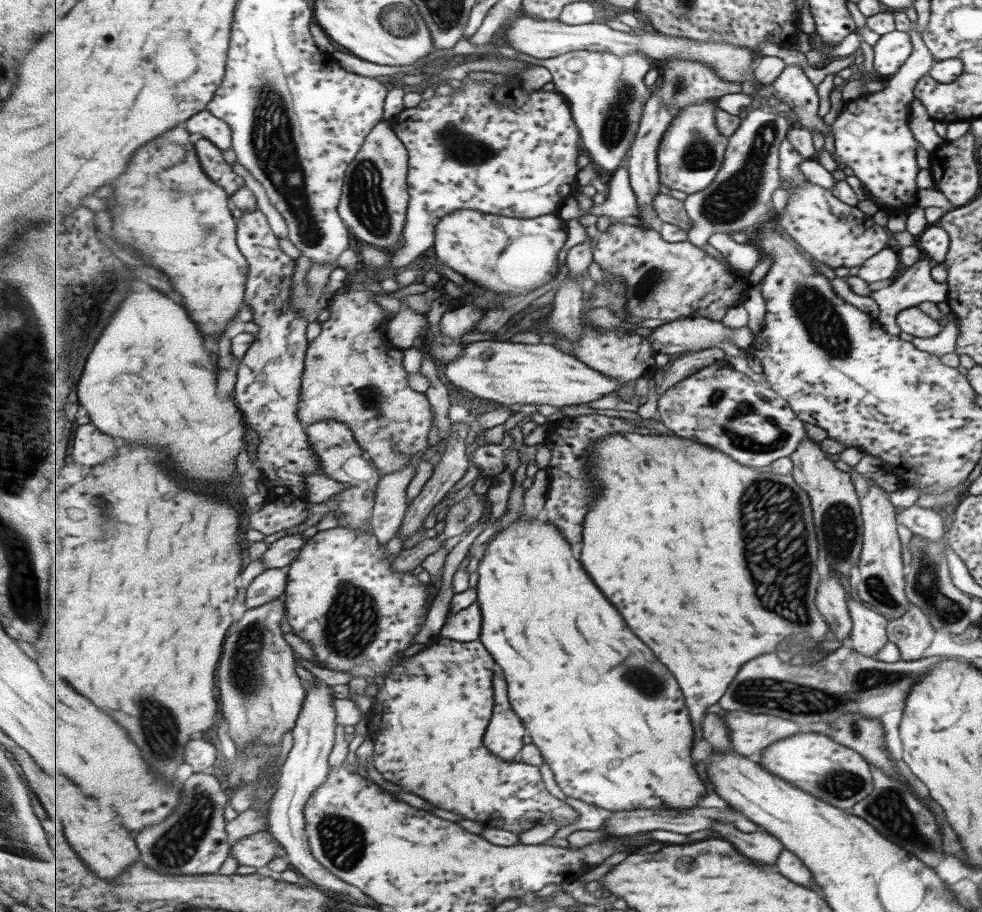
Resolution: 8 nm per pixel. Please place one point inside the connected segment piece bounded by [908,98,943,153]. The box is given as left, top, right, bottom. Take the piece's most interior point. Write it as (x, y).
(920, 123)

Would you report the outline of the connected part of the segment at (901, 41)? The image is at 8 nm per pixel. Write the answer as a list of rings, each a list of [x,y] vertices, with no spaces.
[[[893,29],[881,35],[872,46],[872,67],[886,80],[911,54],[912,44],[907,33]]]

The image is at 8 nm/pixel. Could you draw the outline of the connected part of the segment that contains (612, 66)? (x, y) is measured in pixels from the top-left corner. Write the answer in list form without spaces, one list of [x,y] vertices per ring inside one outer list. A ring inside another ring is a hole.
[[[577,50],[557,58],[536,59],[534,64],[543,65],[552,72],[551,87],[569,102],[571,116],[582,138],[581,145],[588,150],[601,174],[612,176],[629,155],[640,130],[643,102],[652,94],[653,87],[643,82],[647,72],[653,70],[651,58],[640,52],[619,58],[612,52]]]

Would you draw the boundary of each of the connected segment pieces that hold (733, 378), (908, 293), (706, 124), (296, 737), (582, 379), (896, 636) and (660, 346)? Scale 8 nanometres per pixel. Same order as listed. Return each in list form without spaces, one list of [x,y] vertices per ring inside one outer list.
[[[720,356],[713,365],[702,368],[678,383],[657,400],[657,412],[662,424],[678,436],[710,445],[737,458],[737,462],[741,464],[756,468],[773,465],[784,457],[790,458],[807,436],[805,422],[792,409],[787,399],[772,390],[770,385],[755,382],[747,374],[734,370]]]
[[[922,254],[921,258],[912,264],[910,267],[905,270],[905,272],[898,278],[895,279],[889,285],[879,285],[874,286],[871,292],[868,294],[871,297],[871,300],[875,301],[879,309],[879,314],[877,317],[877,322],[881,326],[885,334],[890,336],[899,335],[899,327],[895,325],[896,314],[904,308],[911,308],[917,306],[920,302],[943,302],[946,297],[947,286],[945,282],[933,282],[933,279],[930,275],[930,270],[932,269],[929,266],[931,262],[931,257],[929,255]]]
[[[717,102],[694,104],[685,107],[674,118],[672,126],[662,138],[658,154],[660,181],[667,188],[692,195],[708,189],[716,180],[724,164],[730,139],[721,134],[717,126],[718,107]]]
[[[317,679],[317,687],[311,689],[307,686],[307,690],[308,698],[304,702],[304,710],[293,730],[293,747],[288,753],[285,764],[280,767],[280,777],[277,780],[278,791],[272,798],[273,802],[269,810],[268,831],[286,848],[286,855],[296,872],[323,888],[329,888],[335,892],[347,892],[349,884],[327,870],[313,856],[306,829],[305,807],[318,788],[328,781],[331,771],[330,754],[336,745],[336,732],[339,725],[336,722],[337,711],[334,707],[333,686],[328,686]]]
[[[481,340],[481,342],[465,343],[465,354],[459,360],[453,360],[451,364],[445,367],[444,375],[455,387],[461,387],[462,392],[502,405],[529,405],[529,404],[549,404],[557,407],[567,405],[586,405],[587,402],[593,402],[614,394],[618,400],[617,391],[622,382],[616,378],[611,378],[587,363],[582,362],[575,355],[567,354],[559,350],[557,346],[551,344],[515,344],[515,342],[498,342],[492,340]]]
[[[909,604],[907,612],[899,620],[888,620],[886,635],[889,642],[897,646],[900,660],[919,660],[934,637],[934,629],[926,614]]]
[[[699,314],[659,326],[648,338],[655,351],[670,356],[672,354],[687,353],[687,351],[703,351],[709,348],[717,348],[719,344],[727,341],[731,341],[739,350],[743,351],[748,346],[753,345],[756,336],[753,336],[753,332],[748,326],[731,328],[721,324],[719,321],[707,318],[704,314]]]

